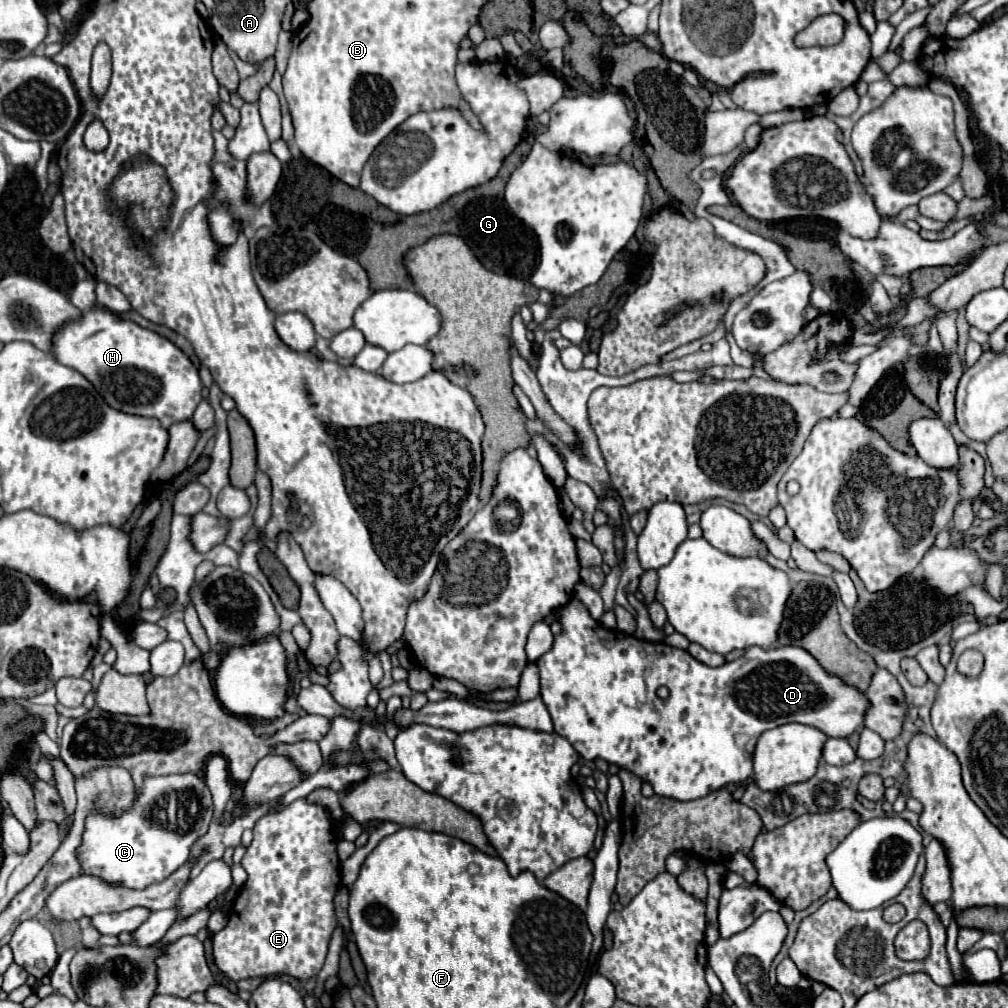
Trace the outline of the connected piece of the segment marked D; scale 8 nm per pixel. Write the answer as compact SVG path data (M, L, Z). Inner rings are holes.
M573 598L571 602L567 602L567 606L563 606L559 610L559 622L561 622L561 634L555 636L553 646L549 652L545 652L535 664L539 668L541 674L541 686L543 686L543 704L547 706L555 732L561 734L563 738L567 738L571 742L571 746L585 758L585 760L595 760L595 758L603 758L609 764L617 764L625 770L631 770L633 774L637 774L643 782L649 782L655 790L655 794L659 796L667 796L667 798L675 798L675 800L697 800L703 798L727 784L739 784L745 782L751 774L753 774L753 752L755 752L755 744L757 738L771 728L789 724L789 722L799 722L799 724L807 724L807 726L815 726L821 732L825 732L827 736L833 738L847 738L853 732L857 732L863 726L865 720L865 712L871 706L871 702L865 698L865 694L849 684L845 684L839 676L827 672L807 650L799 648L799 646L775 646L771 650L763 650L763 648L747 648L745 654L739 660L733 662L725 662L723 666L711 668L705 666L703 662L695 660L687 650L679 650L673 648L665 642L647 642L647 640L639 640L631 634L623 634L619 630L609 630L603 628L591 614L589 610L583 606L581 600ZM659 686L667 686L669 688L669 698L661 700L657 696L657 688Z

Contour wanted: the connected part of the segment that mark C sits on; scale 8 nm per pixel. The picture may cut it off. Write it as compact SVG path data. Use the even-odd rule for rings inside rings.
M173 774L159 778L145 778L143 790L135 790L137 802L131 810L127 810L121 818L107 818L101 812L93 812L87 816L83 844L79 848L79 860L83 866L83 874L93 874L103 878L105 882L121 882L127 888L145 888L151 882L159 882L183 866L189 858L191 844L203 836L213 820L213 802L211 792L201 776L195 774ZM173 796L173 822L167 816L167 808Z

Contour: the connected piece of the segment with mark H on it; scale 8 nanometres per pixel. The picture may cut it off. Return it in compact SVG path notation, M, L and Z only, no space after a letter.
M89 310L83 314L83 322L67 322L59 334L55 334L55 358L63 362L65 366L71 366L79 370L93 386L103 394L105 402L117 410L123 410L127 414L139 414L139 416L153 416L163 422L163 426L171 426L175 422L189 420L197 408L197 404L203 400L201 390L201 378L197 374L197 368L193 362L183 354L173 342L159 336L153 330L141 328L135 322L123 320L107 310Z

